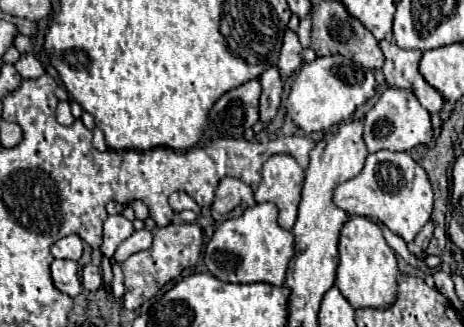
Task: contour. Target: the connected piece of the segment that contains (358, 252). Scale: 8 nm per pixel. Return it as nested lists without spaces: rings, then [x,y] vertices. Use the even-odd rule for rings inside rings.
[[[352,217],[340,233],[340,265],[336,287],[354,309],[384,309],[396,301],[398,263],[392,247],[386,243],[380,227],[366,217]]]

